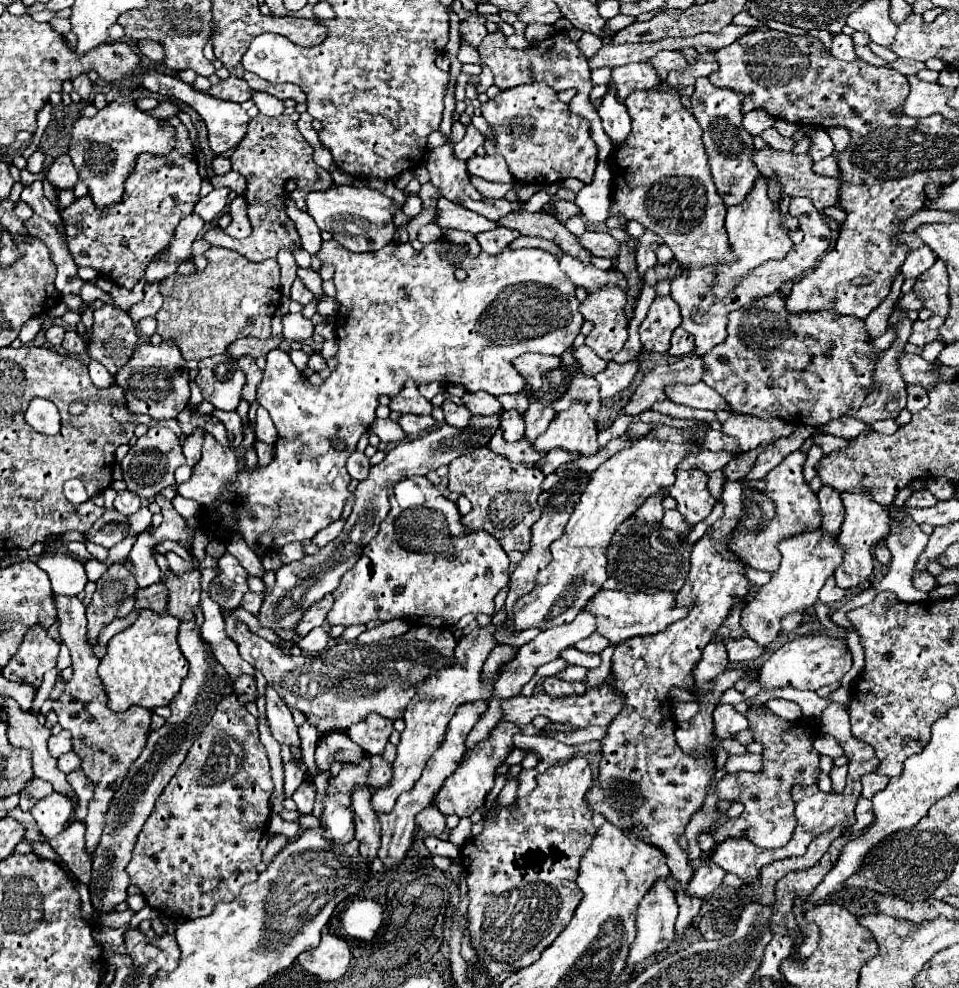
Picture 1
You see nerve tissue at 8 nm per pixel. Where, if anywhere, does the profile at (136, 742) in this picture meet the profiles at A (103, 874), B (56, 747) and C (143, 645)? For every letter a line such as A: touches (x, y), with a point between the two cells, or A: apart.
A: touches (116, 790)
B: touches (71, 737)
C: touches (108, 697)

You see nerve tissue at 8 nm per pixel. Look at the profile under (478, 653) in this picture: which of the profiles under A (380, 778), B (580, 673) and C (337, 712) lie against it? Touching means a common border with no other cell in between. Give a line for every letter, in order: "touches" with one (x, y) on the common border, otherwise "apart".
A: touches (388, 781)
B: apart
C: touches (451, 664)

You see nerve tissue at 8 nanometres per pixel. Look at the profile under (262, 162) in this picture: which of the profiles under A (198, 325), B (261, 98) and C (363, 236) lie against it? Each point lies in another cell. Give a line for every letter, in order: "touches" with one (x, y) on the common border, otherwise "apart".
A: touches (242, 255)
B: touches (270, 116)
C: touches (315, 191)

